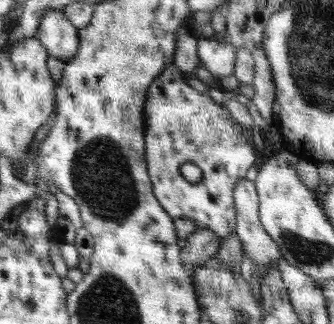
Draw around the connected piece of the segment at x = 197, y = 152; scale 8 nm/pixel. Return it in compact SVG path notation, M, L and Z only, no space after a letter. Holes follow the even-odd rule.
M174 64L168 65L158 74L148 87L144 99L145 157L154 196L174 220L192 219L196 230L212 229L222 242L224 237L235 232L233 187L245 178L246 172L252 168L256 160L253 144L242 140L240 131L243 127L235 123L227 108L223 104L215 104L211 95L200 86L188 82ZM185 162L192 162L202 170L202 178L199 182L189 182L182 176L180 166Z

